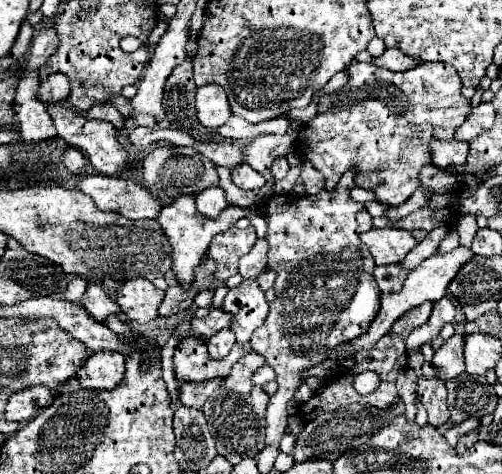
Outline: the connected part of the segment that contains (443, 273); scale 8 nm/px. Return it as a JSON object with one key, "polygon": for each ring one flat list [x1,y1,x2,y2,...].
{"polygon":[[458,246,456,250,448,252,448,254,434,254,432,258,424,260,418,268,414,268,408,278,404,280,404,288,400,292,394,292,394,294,382,294,382,306,380,306,380,312,376,316,376,320,370,324,368,332,362,334,360,338,354,338,350,344,352,344,352,354,364,350,364,348,372,348,384,334,390,332,392,324,402,316,406,314,408,310,424,304,424,302,438,302,442,296,446,296,448,292,448,286,450,282,454,280,454,276,458,274,458,270,470,262,474,258,474,252,470,248,464,248,464,246]]}

